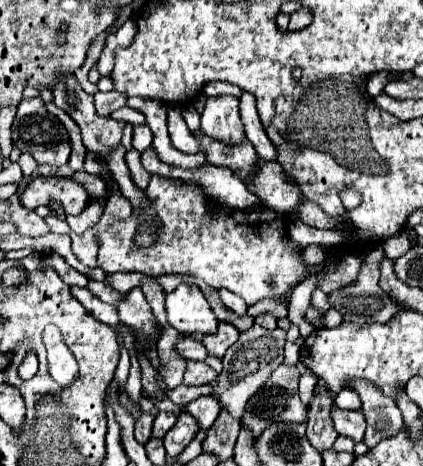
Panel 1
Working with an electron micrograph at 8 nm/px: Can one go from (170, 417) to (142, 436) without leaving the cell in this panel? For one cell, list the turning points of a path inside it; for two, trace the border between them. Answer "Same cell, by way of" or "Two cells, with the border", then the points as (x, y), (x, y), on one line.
Two cells, with the border (151, 437), (156, 412)

